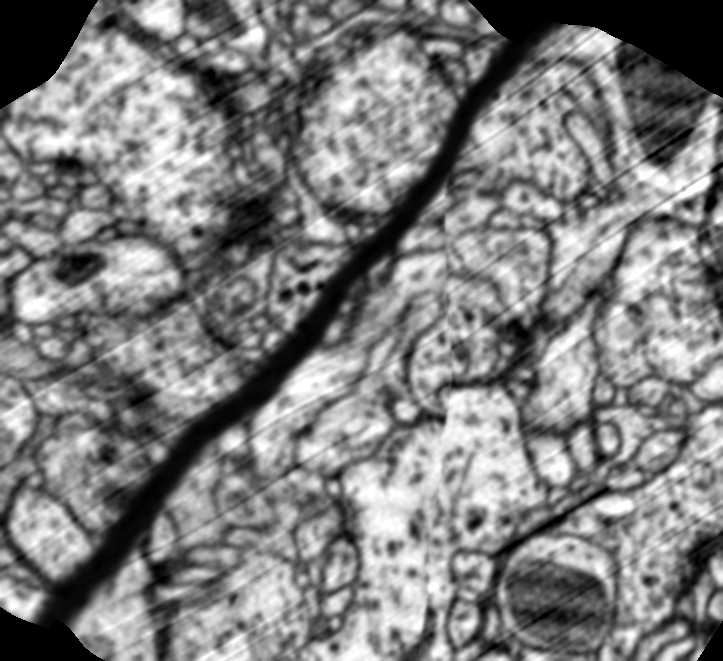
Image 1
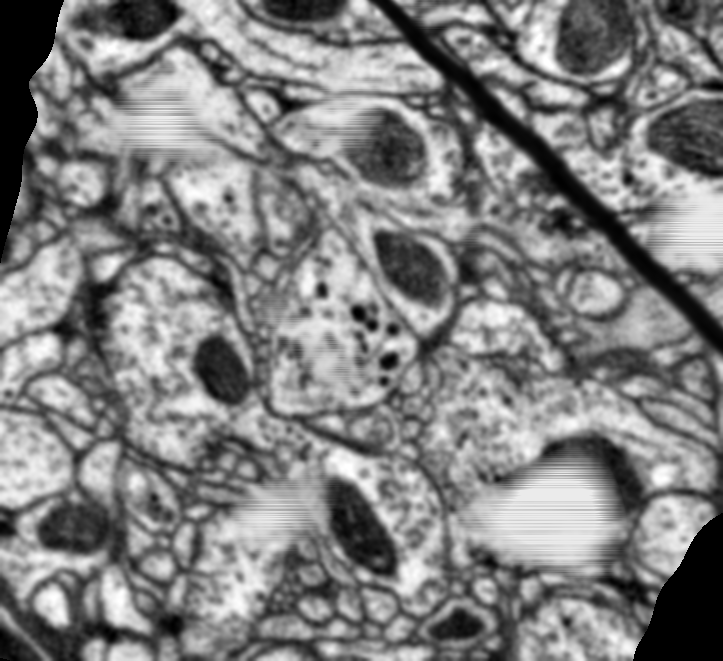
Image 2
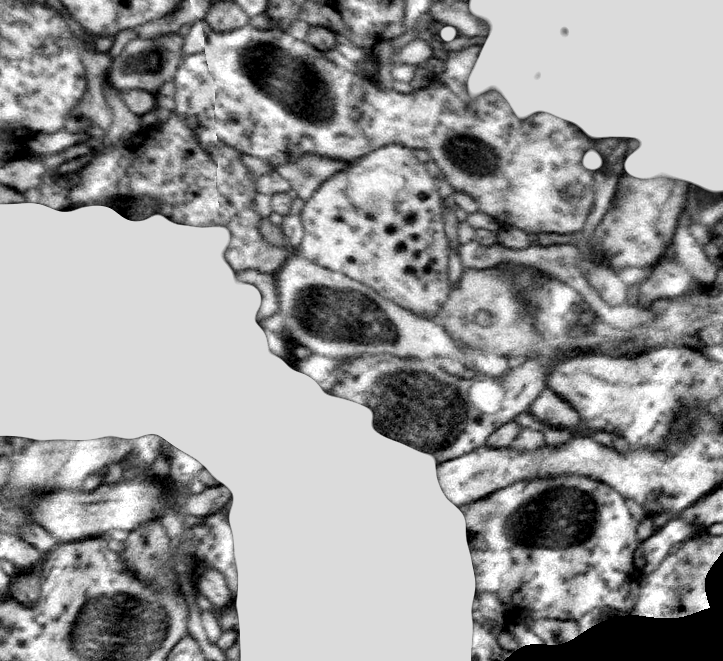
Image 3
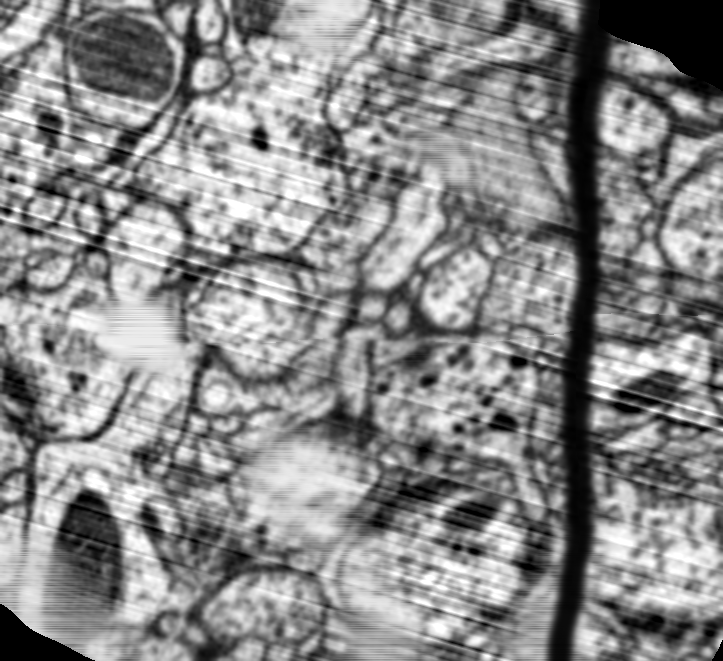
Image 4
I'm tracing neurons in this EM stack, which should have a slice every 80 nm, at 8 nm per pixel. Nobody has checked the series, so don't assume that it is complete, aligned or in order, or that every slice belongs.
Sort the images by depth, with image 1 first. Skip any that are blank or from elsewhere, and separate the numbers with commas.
1, 4, 2, 3

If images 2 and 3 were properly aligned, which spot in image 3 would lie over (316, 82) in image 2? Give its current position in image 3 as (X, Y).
(508, 449)

